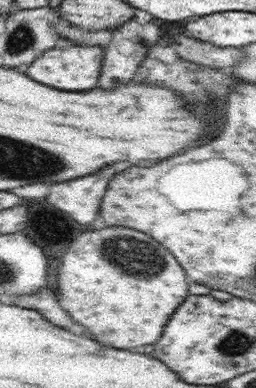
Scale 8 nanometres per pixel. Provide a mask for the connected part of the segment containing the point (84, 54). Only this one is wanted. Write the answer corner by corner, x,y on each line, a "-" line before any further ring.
68,46
68,48
52,48
42,53
42,58
34,60
34,64
29,65
26,74
46,86
60,88
60,90
70,90
70,92
80,92
86,88
96,88
100,68
102,68
103,48
98,46

